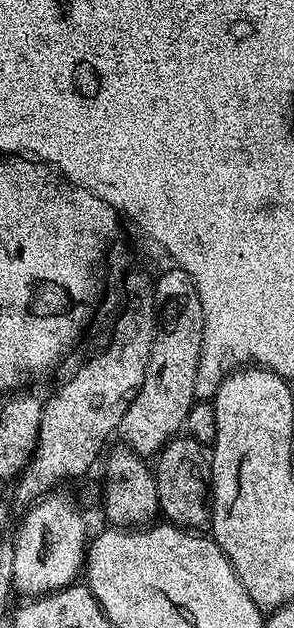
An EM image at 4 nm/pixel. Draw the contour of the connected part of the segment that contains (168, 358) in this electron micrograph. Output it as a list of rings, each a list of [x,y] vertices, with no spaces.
[[[169,267],[162,274],[159,275],[158,281],[153,282],[152,292],[154,294],[154,304],[156,306],[156,328],[154,330],[154,338],[152,339],[152,351],[148,359],[148,371],[144,375],[144,383],[140,387],[140,391],[136,395],[136,399],[132,399],[132,403],[128,407],[128,411],[124,411],[124,419],[120,419],[118,428],[116,430],[117,436],[122,436],[121,444],[125,448],[130,449],[133,453],[137,453],[143,459],[153,458],[173,437],[179,436],[183,432],[182,424],[190,417],[190,408],[196,405],[196,398],[194,395],[194,388],[196,387],[196,371],[200,363],[200,355],[202,354],[202,328],[204,328],[204,311],[200,305],[198,292],[194,286],[194,279],[188,275],[188,271],[179,269],[177,267]]]

